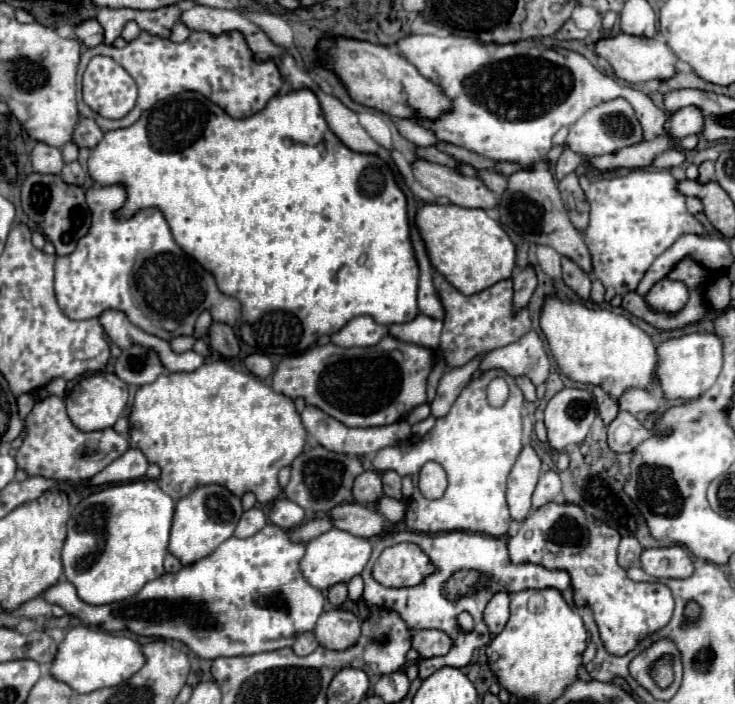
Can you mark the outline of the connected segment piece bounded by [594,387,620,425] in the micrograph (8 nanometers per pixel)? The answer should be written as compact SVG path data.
M594 387L594 397L596 397L598 413L600 413L604 425L610 425L616 419L618 411L620 411L618 409L618 403L612 397L608 397L608 393L604 393L600 387Z

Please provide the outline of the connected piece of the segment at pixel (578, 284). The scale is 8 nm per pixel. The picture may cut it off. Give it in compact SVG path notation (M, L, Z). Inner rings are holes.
M562 257L562 279L564 283L584 301L590 299L590 285L592 285L592 277L588 273L584 273L574 261Z

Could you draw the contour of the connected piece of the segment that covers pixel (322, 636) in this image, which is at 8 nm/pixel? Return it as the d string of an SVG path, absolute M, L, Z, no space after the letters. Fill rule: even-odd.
M344 609L324 611L314 629L316 641L334 651L352 647L360 637L360 619Z

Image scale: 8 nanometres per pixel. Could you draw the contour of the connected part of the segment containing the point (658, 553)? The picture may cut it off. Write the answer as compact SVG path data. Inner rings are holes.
M680 545L660 547L660 549L644 549L640 555L640 565L652 577L686 579L694 571L692 559Z

